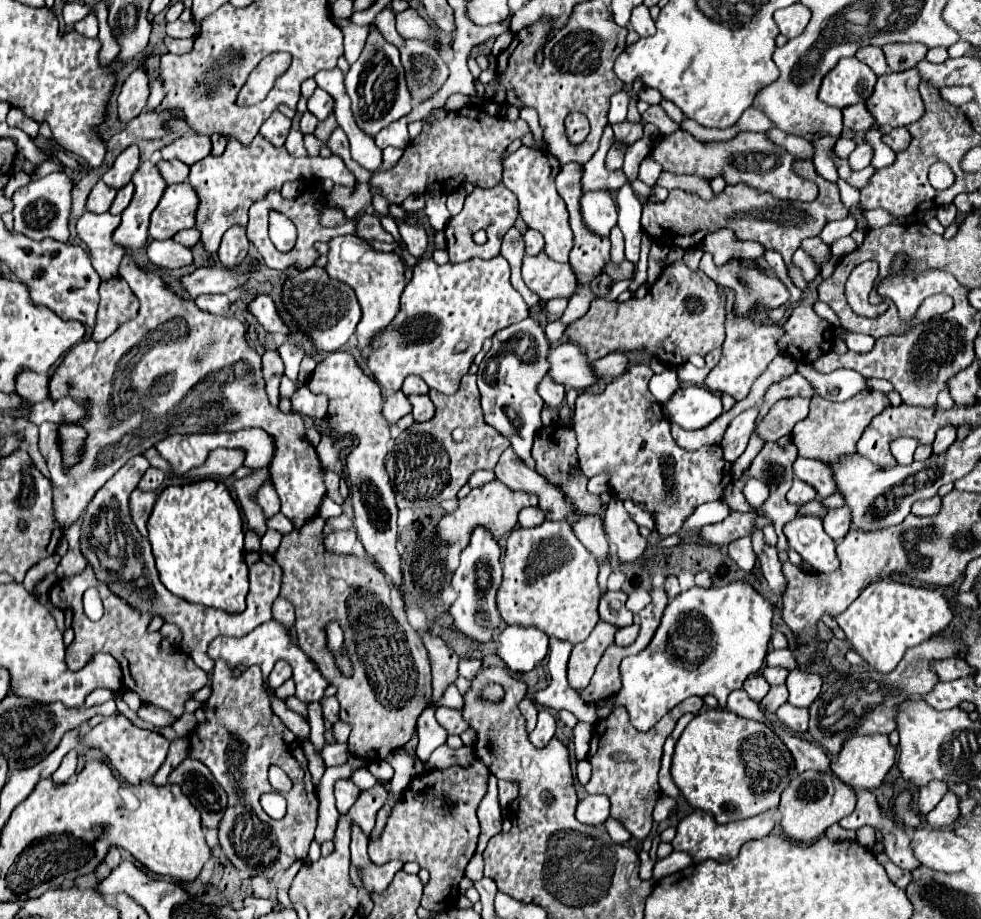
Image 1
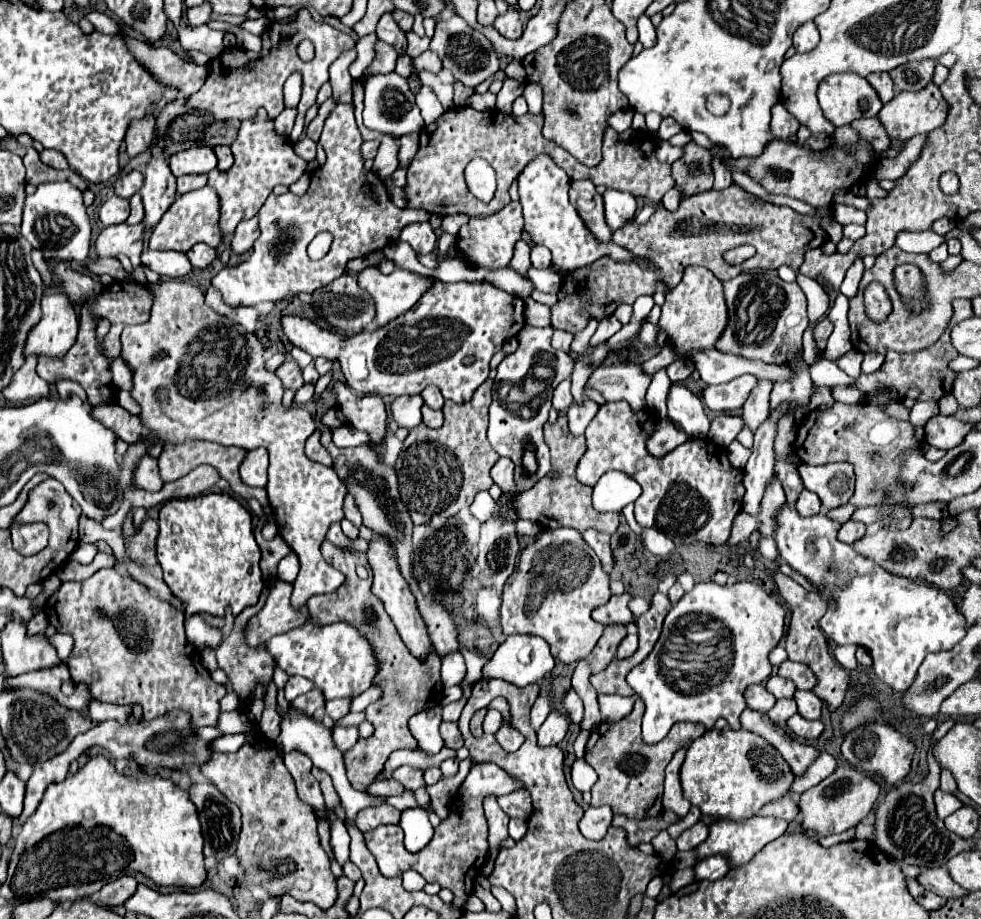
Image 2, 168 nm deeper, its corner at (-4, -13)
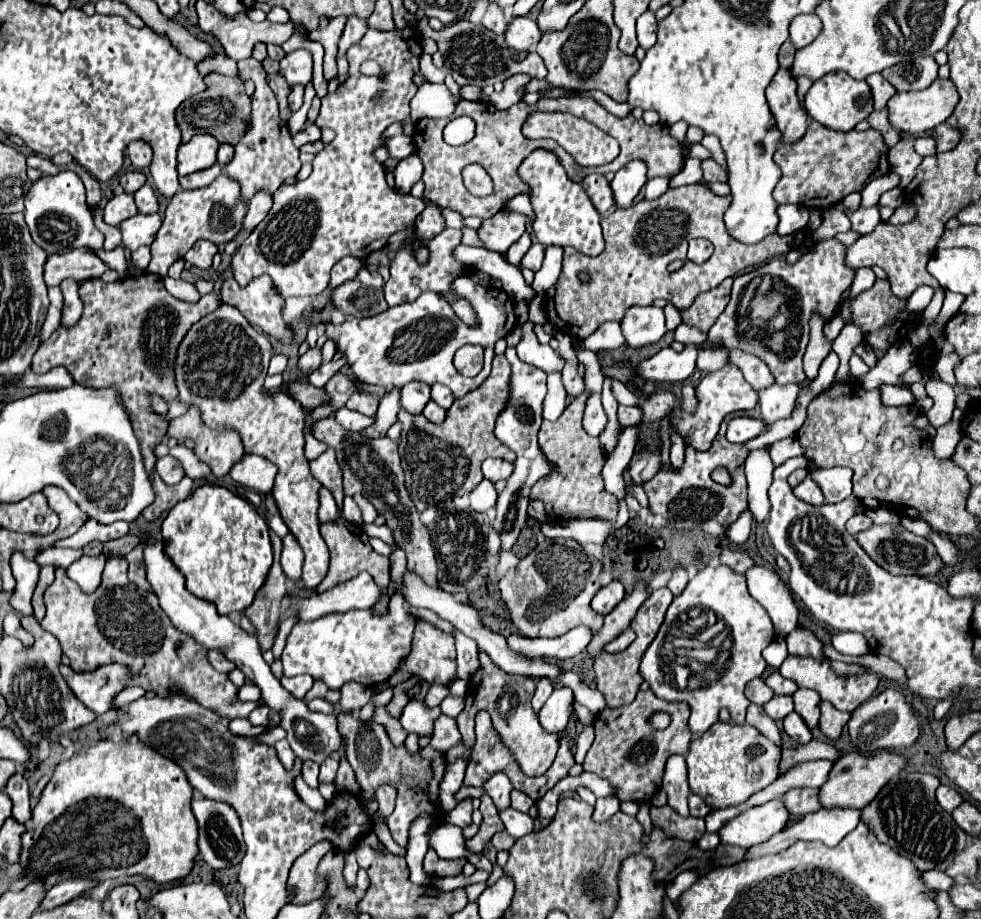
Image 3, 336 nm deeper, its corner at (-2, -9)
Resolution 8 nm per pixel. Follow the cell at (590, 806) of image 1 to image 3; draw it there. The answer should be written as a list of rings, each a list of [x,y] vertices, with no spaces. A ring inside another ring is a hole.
[[[604,797],[604,799],[598,799],[596,801],[596,809],[594,809],[594,819],[596,821],[606,821],[610,819],[614,813],[618,813],[618,807],[620,807],[620,799],[614,797]]]

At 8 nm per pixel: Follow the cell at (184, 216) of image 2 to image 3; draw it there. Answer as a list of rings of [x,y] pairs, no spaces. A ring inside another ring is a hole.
[[[220,175],[208,187],[178,191],[168,203],[164,223],[158,231],[156,241],[152,243],[152,261],[148,265],[148,273],[166,277],[170,265],[180,257],[184,257],[190,251],[190,247],[200,239],[212,241],[216,245],[224,245],[232,241],[242,231],[242,221],[246,211],[248,211],[248,203],[242,199],[240,183],[228,175]]]

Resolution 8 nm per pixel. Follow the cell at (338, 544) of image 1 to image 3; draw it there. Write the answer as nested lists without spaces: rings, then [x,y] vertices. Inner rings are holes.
[[[320,487],[320,509],[318,509],[318,517],[322,523],[328,523],[332,519],[336,519],[338,511],[336,511],[336,501],[332,497],[332,493],[326,487]]]

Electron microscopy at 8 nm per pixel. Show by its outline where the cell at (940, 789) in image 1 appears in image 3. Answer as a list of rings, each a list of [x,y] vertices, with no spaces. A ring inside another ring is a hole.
[[[940,785],[936,789],[936,797],[938,797],[938,803],[944,811],[954,811],[964,801],[962,795],[954,787],[948,787],[948,785]]]

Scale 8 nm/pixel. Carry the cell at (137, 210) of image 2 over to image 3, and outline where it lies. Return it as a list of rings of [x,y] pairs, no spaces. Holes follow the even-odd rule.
[[[150,185],[140,187],[134,193],[134,197],[136,197],[136,205],[138,205],[140,213],[148,215],[148,213],[156,213],[158,211],[158,197],[156,197],[156,191]]]

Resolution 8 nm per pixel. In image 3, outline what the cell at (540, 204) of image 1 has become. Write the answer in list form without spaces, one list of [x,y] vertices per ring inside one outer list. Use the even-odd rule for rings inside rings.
[[[538,149],[520,165],[520,177],[530,185],[532,207],[536,211],[536,221],[532,223],[536,239],[544,245],[558,247],[574,247],[584,255],[598,255],[604,249],[602,229],[600,229],[600,213],[592,205],[584,187],[576,181],[570,181],[566,171],[560,167],[556,155],[550,151]]]

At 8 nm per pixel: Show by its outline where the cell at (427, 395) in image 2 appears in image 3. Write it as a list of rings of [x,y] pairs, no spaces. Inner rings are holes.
[[[432,385],[432,399],[434,399],[440,407],[444,407],[444,409],[450,409],[452,403],[454,403],[452,391],[450,391],[448,387],[444,387],[444,385]]]

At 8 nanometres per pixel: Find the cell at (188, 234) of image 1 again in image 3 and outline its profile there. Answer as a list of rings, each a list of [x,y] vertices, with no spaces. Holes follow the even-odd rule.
[[[196,241],[194,247],[186,253],[186,261],[198,269],[208,269],[216,253],[218,253],[218,247],[212,241]]]

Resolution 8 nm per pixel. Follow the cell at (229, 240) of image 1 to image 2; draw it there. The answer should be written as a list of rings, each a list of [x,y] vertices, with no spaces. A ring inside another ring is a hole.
[[[258,217],[254,219],[248,219],[248,221],[242,221],[236,231],[234,231],[234,237],[232,237],[232,253],[236,255],[244,255],[246,251],[252,249],[254,241],[258,239],[260,235],[260,229],[258,229]]]

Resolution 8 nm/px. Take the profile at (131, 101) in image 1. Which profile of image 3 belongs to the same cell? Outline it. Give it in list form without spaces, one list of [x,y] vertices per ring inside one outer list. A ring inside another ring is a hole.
[[[132,141],[128,145],[128,157],[136,169],[146,169],[152,163],[152,147],[148,147],[144,141]]]

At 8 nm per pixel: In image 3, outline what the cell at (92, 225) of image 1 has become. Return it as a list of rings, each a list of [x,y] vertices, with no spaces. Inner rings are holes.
[[[158,213],[152,215],[134,215],[120,225],[122,243],[134,251],[140,245],[150,245],[156,239],[156,231],[162,227],[162,217]]]

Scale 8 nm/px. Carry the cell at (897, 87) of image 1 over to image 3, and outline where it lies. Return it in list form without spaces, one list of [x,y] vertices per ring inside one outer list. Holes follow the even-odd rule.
[[[936,79],[930,87],[922,89],[922,91],[908,91],[908,93],[896,93],[890,101],[888,101],[888,111],[890,111],[890,123],[892,127],[896,127],[902,133],[910,133],[910,135],[920,135],[926,131],[932,131],[936,125],[944,123],[950,113],[954,111],[958,103],[958,91],[954,87],[954,83],[950,79]]]

